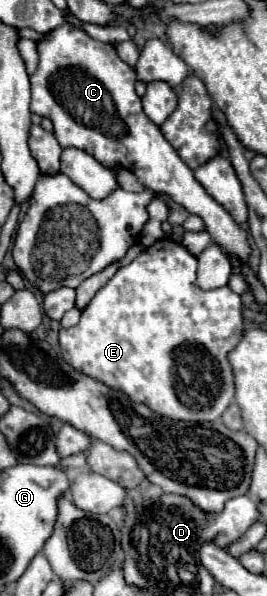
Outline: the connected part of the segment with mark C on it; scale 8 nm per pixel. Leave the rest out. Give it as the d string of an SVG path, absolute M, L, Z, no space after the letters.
M65 23L37 41L37 53L39 65L31 75L31 113L53 121L53 131L61 147L87 151L107 167L119 163L131 169L145 187L169 195L189 213L199 215L223 253L241 257L243 261L247 259L249 243L245 231L205 193L203 185L193 177L193 171L181 161L159 127L147 119L141 109L141 99L135 93L135 69L117 57L111 43L101 43L81 27Z

